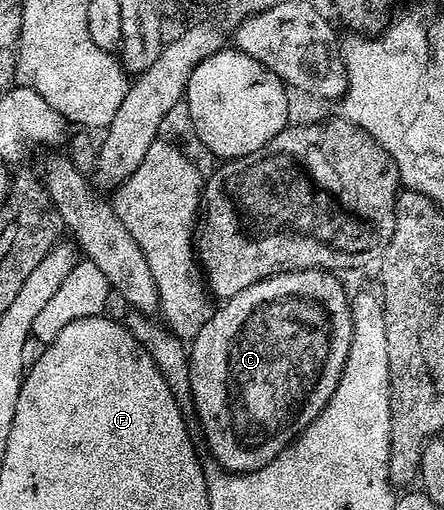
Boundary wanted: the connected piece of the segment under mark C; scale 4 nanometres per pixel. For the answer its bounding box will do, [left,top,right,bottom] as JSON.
[187,268,352,474]

